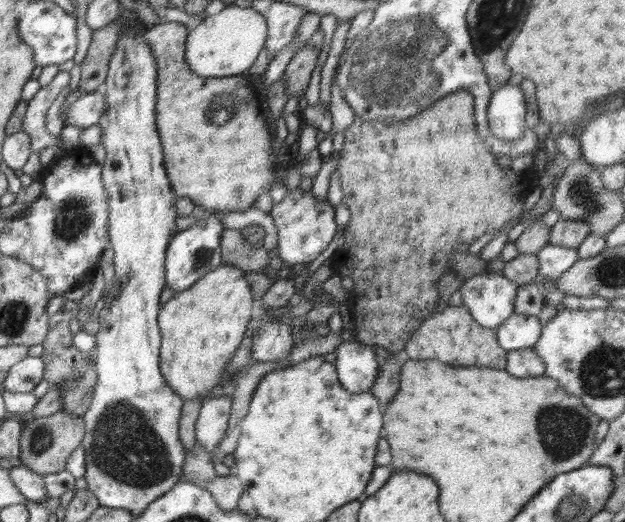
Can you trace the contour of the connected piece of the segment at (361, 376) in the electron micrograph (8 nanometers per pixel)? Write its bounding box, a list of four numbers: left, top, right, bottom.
[334,341,379,393]

